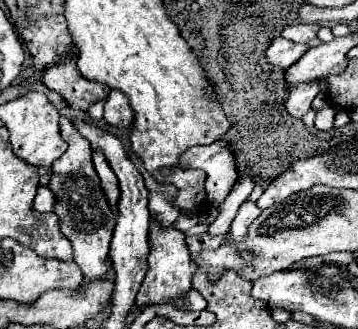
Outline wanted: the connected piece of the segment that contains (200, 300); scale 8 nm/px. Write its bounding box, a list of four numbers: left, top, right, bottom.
[185,289,206,311]

